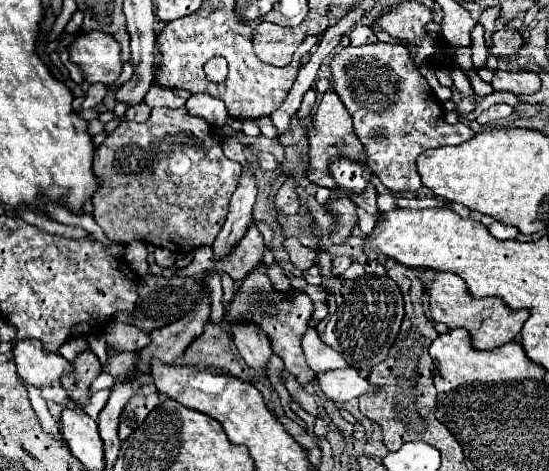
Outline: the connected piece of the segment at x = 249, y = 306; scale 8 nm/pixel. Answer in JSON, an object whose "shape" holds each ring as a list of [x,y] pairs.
{"shape":[[[259,266],[257,270],[253,270],[253,274],[249,274],[243,280],[239,292],[235,294],[235,300],[229,304],[229,312],[227,312],[225,320],[227,320],[227,324],[253,320],[257,326],[261,326],[265,330],[265,334],[269,336],[269,340],[273,342],[275,354],[279,354],[283,358],[285,368],[289,372],[293,372],[293,376],[305,386],[307,382],[311,382],[315,378],[315,372],[307,366],[299,344],[301,344],[301,336],[303,336],[305,328],[311,322],[311,312],[313,312],[313,302],[309,300],[307,294],[295,292],[295,300],[291,300],[287,296],[281,296],[271,286],[271,280],[265,274],[265,266]]]}

